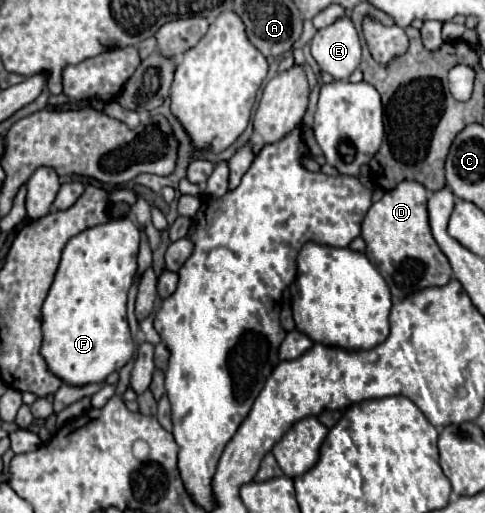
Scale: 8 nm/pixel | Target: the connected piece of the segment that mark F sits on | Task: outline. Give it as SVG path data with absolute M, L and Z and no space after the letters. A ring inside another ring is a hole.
M111 219L103 225L95 225L91 229L81 231L73 239L67 241L59 271L55 281L49 289L49 295L43 303L43 345L41 355L45 357L49 371L53 371L61 381L69 385L85 385L85 383L99 383L113 371L119 371L135 351L135 343L131 337L129 323L127 323L127 299L129 287L133 285L133 277L137 271L137 251L139 251L141 231L129 219Z

